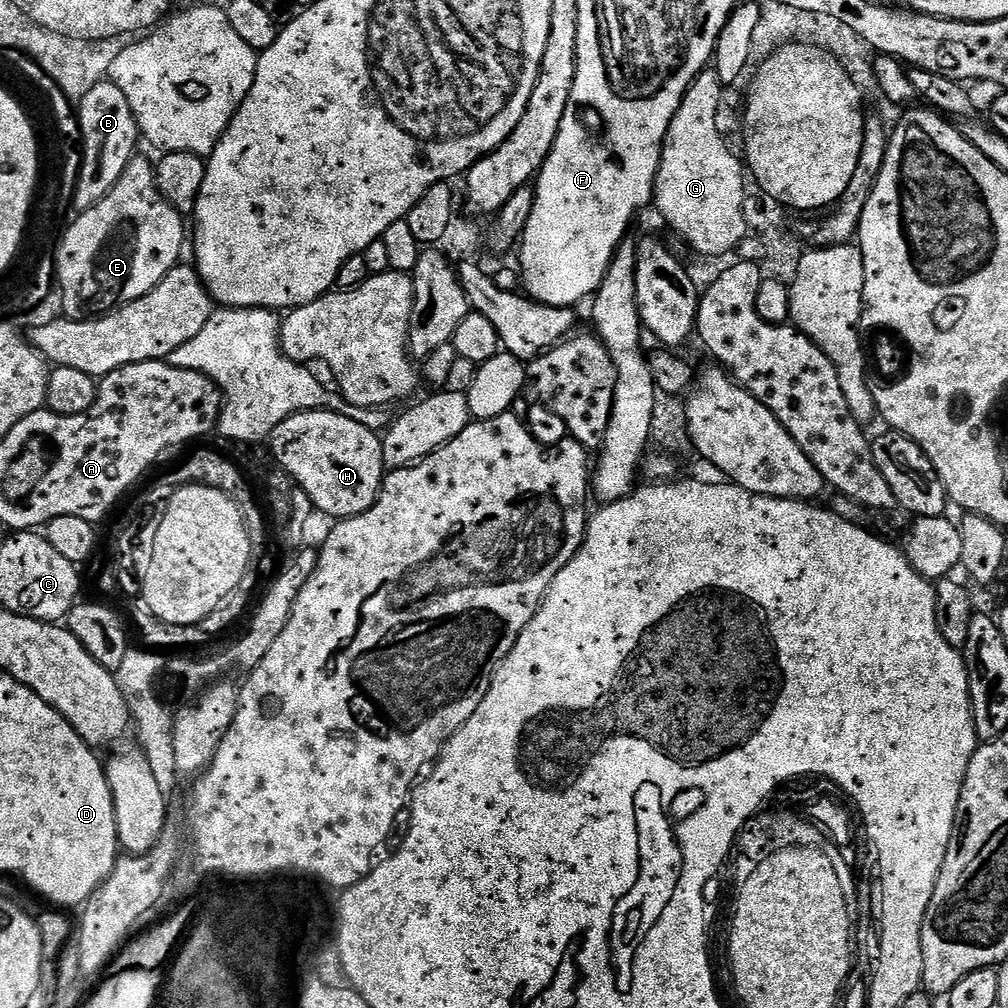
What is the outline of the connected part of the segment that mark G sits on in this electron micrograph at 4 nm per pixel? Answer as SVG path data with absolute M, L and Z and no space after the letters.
M714 68L704 69L696 76L694 83L692 83L682 98L678 114L674 114L674 118L670 122L670 130L668 137L664 139L664 149L662 150L662 158L658 166L658 174L656 175L656 191L654 193L654 208L660 211L660 216L693 248L696 252L701 252L704 256L724 256L727 252L732 252L744 240L744 235L749 235L750 229L748 227L748 219L744 217L744 205L746 203L746 195L744 196L744 176L746 180L746 168L742 163L741 157L736 156L728 149L728 144L724 141L724 136L720 133L720 107L722 107L721 92L724 85L717 76Z

